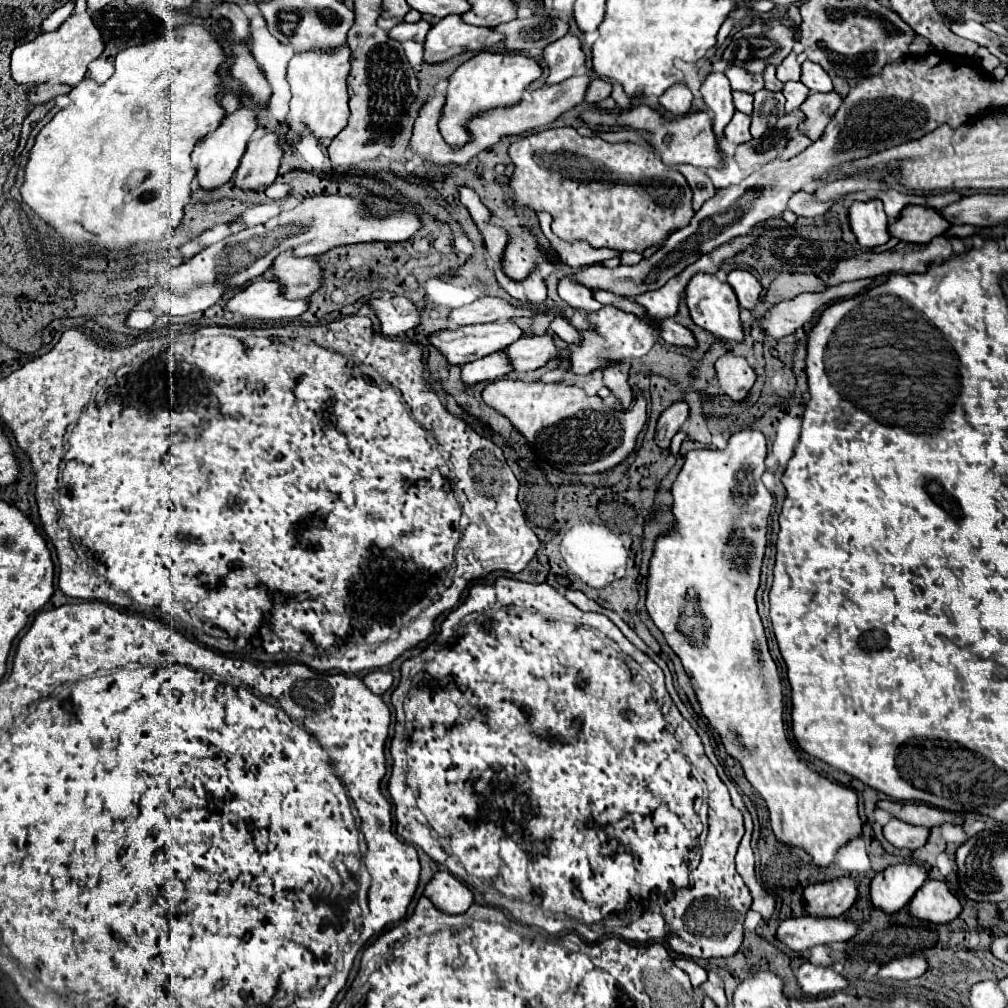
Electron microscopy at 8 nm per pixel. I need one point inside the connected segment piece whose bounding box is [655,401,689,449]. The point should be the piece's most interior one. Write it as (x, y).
(673, 417)

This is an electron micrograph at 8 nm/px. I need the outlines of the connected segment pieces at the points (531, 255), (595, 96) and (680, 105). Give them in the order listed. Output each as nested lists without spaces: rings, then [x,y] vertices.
[[[511,233],[511,245],[507,245],[507,253],[503,261],[503,269],[509,277],[519,281],[527,277],[527,273],[531,273],[531,267],[539,265],[541,261],[545,261],[545,255],[541,253],[533,233],[529,233],[527,237]]]
[[[595,77],[593,83],[591,83],[591,89],[587,89],[587,101],[589,103],[599,103],[603,99],[607,99],[613,91],[613,85],[607,81],[607,79],[601,79],[601,77]]]
[[[677,83],[667,93],[659,97],[659,103],[669,111],[669,113],[689,113],[691,109],[693,95],[685,83]]]

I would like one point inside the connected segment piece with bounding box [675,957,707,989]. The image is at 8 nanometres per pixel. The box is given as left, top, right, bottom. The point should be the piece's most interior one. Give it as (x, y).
(698, 975)

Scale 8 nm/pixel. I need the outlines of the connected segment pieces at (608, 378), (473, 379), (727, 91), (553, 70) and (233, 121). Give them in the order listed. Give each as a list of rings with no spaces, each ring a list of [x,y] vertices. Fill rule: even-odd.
[[[625,361],[603,367],[605,385],[611,389],[611,393],[617,397],[617,401],[623,407],[627,407],[627,403],[633,401],[633,391],[627,383],[627,375],[629,375],[629,363],[625,363]]]
[[[495,351],[487,357],[463,365],[461,377],[465,385],[475,385],[479,381],[495,381],[513,371],[511,359],[503,351]]]
[[[709,73],[701,85],[701,95],[713,113],[713,129],[717,139],[723,139],[723,129],[735,113],[731,85],[725,73]]]
[[[565,35],[551,43],[543,51],[543,57],[549,65],[549,85],[573,77],[585,65],[585,53],[581,49],[581,41],[575,35]]]
[[[239,107],[237,111],[225,115],[221,125],[195,145],[193,161],[197,165],[197,179],[203,189],[213,189],[213,187],[219,187],[219,185],[231,181],[231,177],[245,153],[247,141],[255,129],[257,129],[257,113],[253,109]]]

